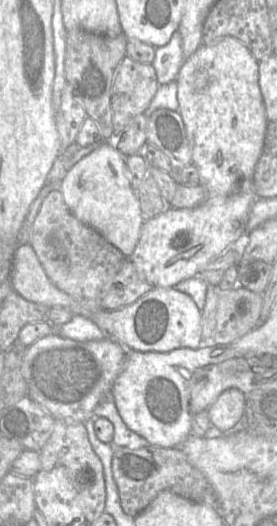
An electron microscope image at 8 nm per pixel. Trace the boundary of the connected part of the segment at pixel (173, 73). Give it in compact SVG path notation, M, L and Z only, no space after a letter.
M176 30L167 44L156 47L152 65L155 68L159 84L176 80L184 60L182 38L180 32Z

